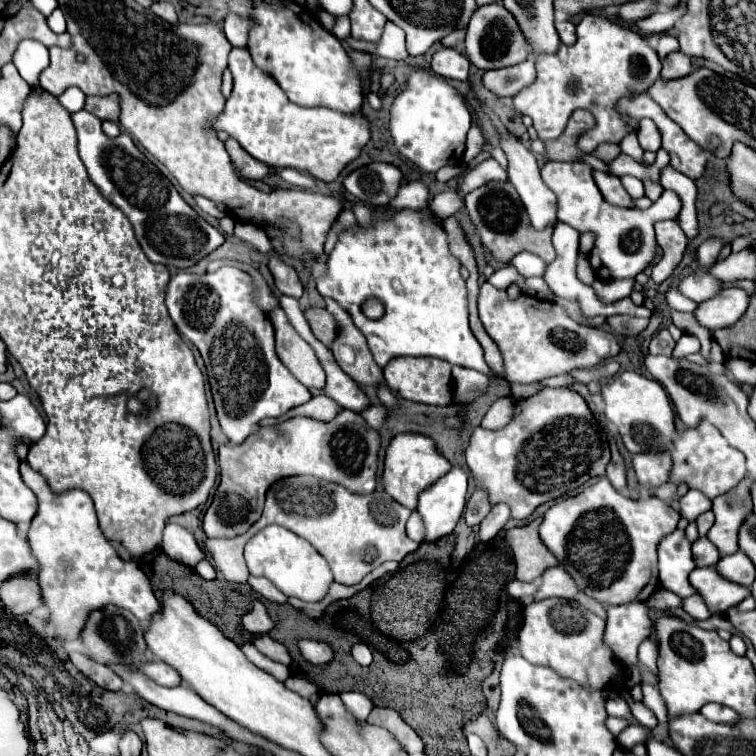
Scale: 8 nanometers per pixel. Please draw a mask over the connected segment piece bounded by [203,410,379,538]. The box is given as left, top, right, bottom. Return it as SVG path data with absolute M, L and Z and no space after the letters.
M341 410L331 422L317 422L313 418L289 418L277 426L259 428L239 446L221 446L217 454L217 464L221 468L221 482L213 496L211 506L203 516L203 532L207 538L235 538L245 534L251 524L261 518L265 492L269 486L281 478L289 476L313 476L327 482L337 482L351 490L353 494L369 494L375 490L375 472L377 472L377 450L379 450L379 432L369 428L367 422L351 410Z

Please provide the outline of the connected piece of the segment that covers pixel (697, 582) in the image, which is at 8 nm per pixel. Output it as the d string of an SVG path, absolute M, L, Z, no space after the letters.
M715 566L695 568L689 574L689 582L705 600L711 614L725 614L729 608L737 606L745 596L749 596L749 588L721 578Z

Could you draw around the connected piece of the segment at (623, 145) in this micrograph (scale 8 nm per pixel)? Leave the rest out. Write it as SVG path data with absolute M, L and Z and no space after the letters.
M633 131L633 134L629 134L629 136L625 136L620 143L620 148L623 150L623 153L631 156L633 160L637 160L639 164L643 164L643 166L647 166L645 164L645 160L643 160L643 148L641 148L637 134Z

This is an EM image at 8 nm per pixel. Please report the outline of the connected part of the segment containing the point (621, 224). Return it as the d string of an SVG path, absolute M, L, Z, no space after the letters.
M547 162L541 168L541 178L545 184L557 194L557 220L563 224L569 224L577 232L593 232L595 234L595 246L591 250L591 260L599 260L597 274L599 278L635 278L639 272L643 272L657 256L657 240L653 232L653 224L657 220L675 220L681 210L681 198L673 190L665 190L661 198L647 210L627 210L611 206L603 200L595 180L593 180L593 168L585 162Z

